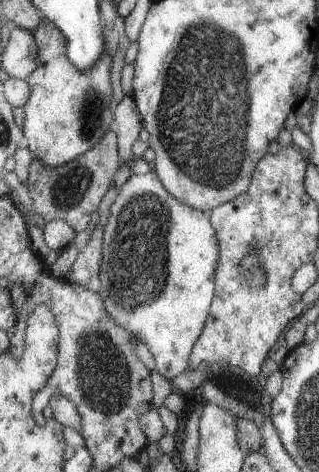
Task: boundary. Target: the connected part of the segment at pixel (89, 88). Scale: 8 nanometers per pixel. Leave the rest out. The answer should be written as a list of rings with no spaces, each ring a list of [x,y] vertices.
[[[43,18],[43,21],[37,26],[37,29],[33,33],[33,39],[35,43],[35,47],[37,47],[37,67],[27,75],[26,83],[29,87],[29,98],[28,102],[23,105],[23,113],[25,114],[23,128],[25,135],[25,147],[31,153],[31,156],[34,159],[37,159],[39,163],[42,163],[45,167],[57,167],[61,165],[65,165],[71,161],[71,159],[75,159],[91,149],[91,147],[96,146],[97,141],[99,141],[99,137],[103,135],[103,133],[107,132],[107,125],[111,125],[111,109],[109,109],[109,101],[111,101],[111,87],[109,87],[109,67],[111,67],[111,54],[114,52],[114,36],[113,42],[110,45],[107,45],[107,50],[105,51],[104,57],[100,59],[99,62],[96,63],[95,67],[91,67],[89,71],[77,71],[77,68],[73,67],[71,63],[68,61],[67,57],[67,41],[61,36],[61,33],[57,31],[57,27],[51,23],[51,21],[47,21],[47,19]]]

